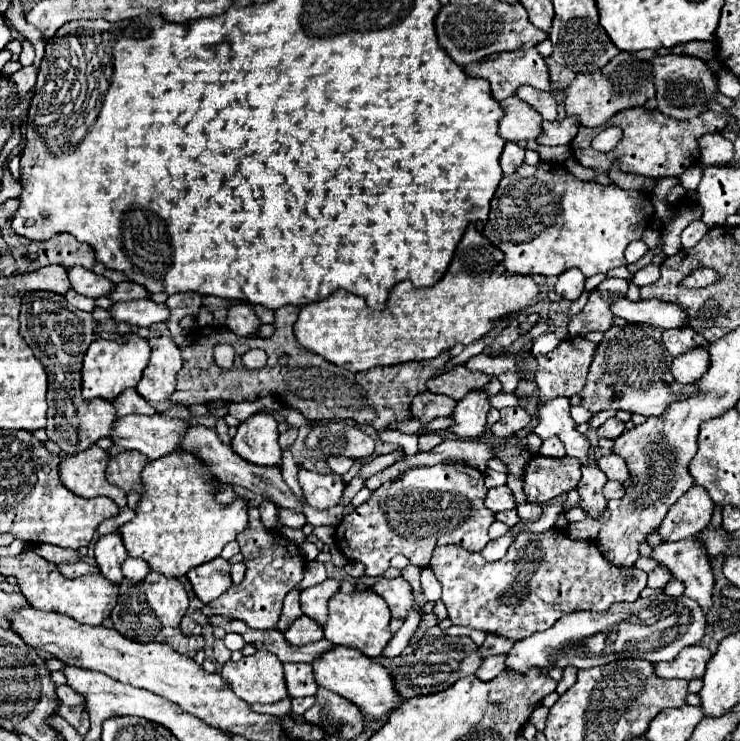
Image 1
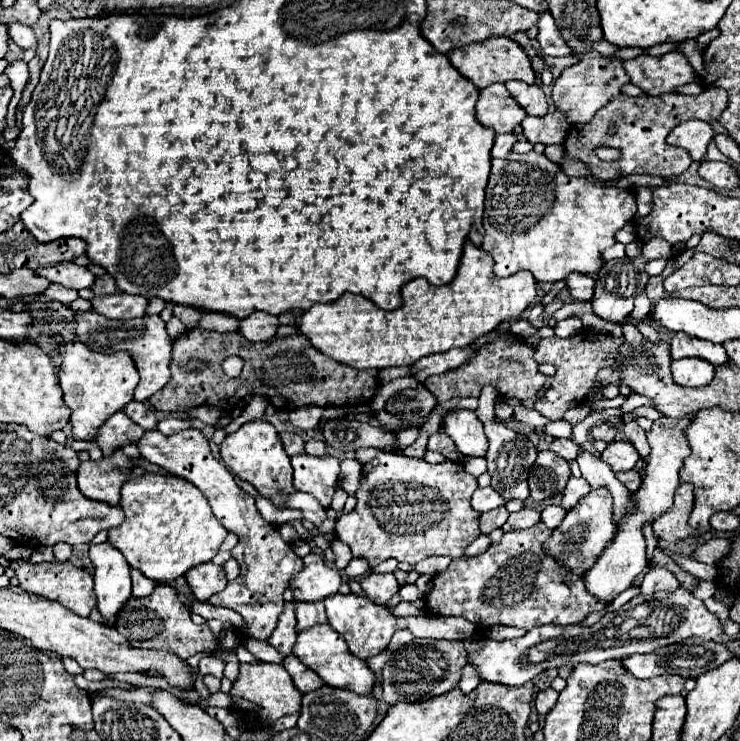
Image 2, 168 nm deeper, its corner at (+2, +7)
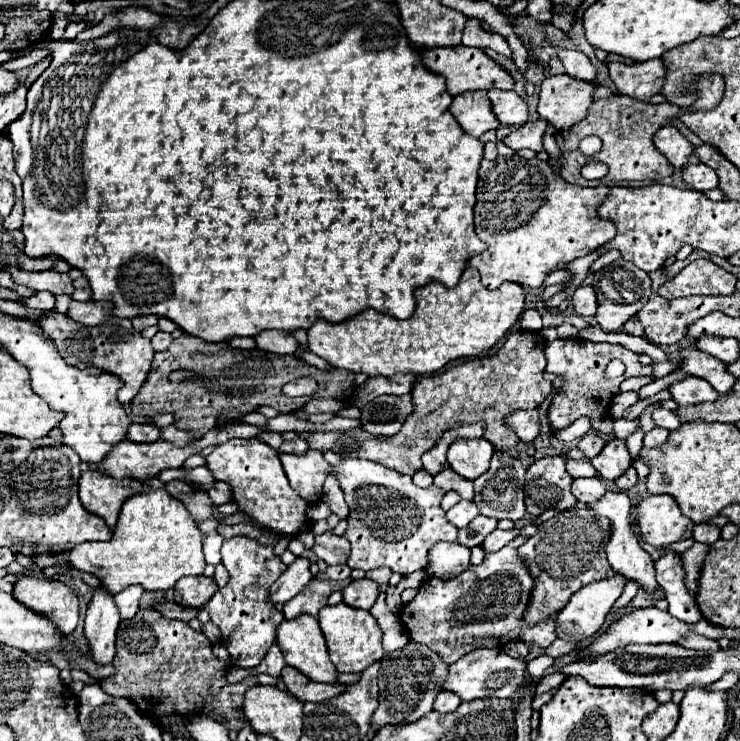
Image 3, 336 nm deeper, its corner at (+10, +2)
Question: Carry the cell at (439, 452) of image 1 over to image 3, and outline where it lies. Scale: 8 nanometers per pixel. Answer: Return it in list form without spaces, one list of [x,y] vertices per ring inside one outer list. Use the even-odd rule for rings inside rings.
[[[328,476],[326,484],[324,484],[324,502],[330,506],[330,510],[334,514],[338,514],[338,518],[346,518],[348,516],[348,506],[344,500],[344,492],[336,480],[336,476]]]

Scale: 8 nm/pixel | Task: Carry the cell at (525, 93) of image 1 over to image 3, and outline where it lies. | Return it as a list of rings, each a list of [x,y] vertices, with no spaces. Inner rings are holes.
[[[488,90],[494,114],[502,124],[526,124],[530,120],[528,104],[514,90]]]

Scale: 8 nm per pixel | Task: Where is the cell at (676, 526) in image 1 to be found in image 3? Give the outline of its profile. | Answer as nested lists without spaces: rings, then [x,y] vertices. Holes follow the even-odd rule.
[[[656,494],[638,504],[638,528],[652,546],[668,546],[692,538],[694,522],[684,518],[676,500],[668,494]]]

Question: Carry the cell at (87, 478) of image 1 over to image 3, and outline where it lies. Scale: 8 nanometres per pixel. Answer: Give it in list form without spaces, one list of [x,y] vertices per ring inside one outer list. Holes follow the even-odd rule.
[[[86,470],[80,476],[80,502],[84,508],[106,520],[110,528],[114,528],[122,502],[132,496],[144,492],[146,486],[136,478],[112,478],[100,474],[98,470]]]

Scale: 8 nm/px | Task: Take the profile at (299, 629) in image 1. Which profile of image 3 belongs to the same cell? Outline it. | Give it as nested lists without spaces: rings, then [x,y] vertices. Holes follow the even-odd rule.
[[[312,580],[312,586],[308,586],[308,590],[302,590],[296,598],[288,600],[282,608],[284,618],[292,620],[298,618],[302,614],[310,614],[310,616],[318,616],[318,610],[328,602],[328,596],[332,594],[330,584],[322,582],[322,580]]]

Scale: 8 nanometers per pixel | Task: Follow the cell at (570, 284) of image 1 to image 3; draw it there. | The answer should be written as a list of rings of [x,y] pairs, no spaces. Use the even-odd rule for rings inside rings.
[[[578,286],[572,294],[574,312],[580,316],[594,316],[596,314],[596,294],[592,294],[590,286]]]

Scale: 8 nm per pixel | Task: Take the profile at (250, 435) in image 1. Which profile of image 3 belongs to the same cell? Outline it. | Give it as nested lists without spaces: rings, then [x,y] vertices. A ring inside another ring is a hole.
[[[230,438],[228,442],[216,446],[216,450],[206,458],[206,466],[212,470],[216,480],[232,484],[234,502],[238,502],[240,510],[250,514],[260,526],[284,536],[294,536],[302,526],[308,526],[308,504],[290,488],[278,452],[262,440]]]

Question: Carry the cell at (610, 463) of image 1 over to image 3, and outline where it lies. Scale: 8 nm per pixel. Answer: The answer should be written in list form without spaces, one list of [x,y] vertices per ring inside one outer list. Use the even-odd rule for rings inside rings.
[[[614,438],[604,446],[604,450],[596,458],[590,460],[590,464],[596,468],[596,472],[602,478],[616,480],[618,476],[622,476],[628,470],[628,466],[632,464],[632,458],[626,450],[624,440]]]

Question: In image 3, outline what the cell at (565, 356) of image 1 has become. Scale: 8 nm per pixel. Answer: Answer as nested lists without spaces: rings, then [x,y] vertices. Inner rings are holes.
[[[566,338],[566,340],[554,340],[544,344],[544,356],[546,356],[546,372],[554,372],[562,376],[562,386],[558,394],[552,398],[552,404],[548,406],[546,418],[550,428],[566,428],[576,418],[588,416],[592,418],[592,430],[598,434],[610,434],[612,432],[612,418],[608,414],[612,396],[618,394],[618,386],[622,380],[630,376],[650,376],[652,366],[644,366],[638,360],[638,354],[630,352],[628,348],[620,344],[596,344],[582,338]],[[612,358],[620,358],[626,364],[624,378],[608,380],[604,376],[604,368]]]

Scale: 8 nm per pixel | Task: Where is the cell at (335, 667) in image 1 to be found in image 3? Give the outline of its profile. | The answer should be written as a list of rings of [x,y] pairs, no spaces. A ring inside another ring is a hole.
[[[308,614],[294,618],[294,620],[284,620],[278,626],[276,632],[276,642],[284,654],[284,660],[288,666],[294,666],[296,670],[300,670],[302,674],[306,674],[312,682],[322,682],[322,684],[338,684],[338,670],[332,664],[332,660],[328,658],[328,650],[326,650],[326,640],[324,634],[318,626],[316,618],[308,618]]]

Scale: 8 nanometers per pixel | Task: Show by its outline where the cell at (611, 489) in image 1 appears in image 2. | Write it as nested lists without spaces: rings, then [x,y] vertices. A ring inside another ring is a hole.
[[[636,469],[626,471],[626,473],[618,473],[616,477],[618,477],[618,479],[620,479],[620,481],[622,481],[622,483],[624,483],[624,485],[626,485],[626,487],[632,491],[632,493],[634,493],[634,491],[640,487],[640,481],[642,481]]]

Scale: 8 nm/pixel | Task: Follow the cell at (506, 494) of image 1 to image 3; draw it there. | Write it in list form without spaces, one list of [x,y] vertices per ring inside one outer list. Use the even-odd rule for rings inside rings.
[[[460,500],[456,506],[452,506],[448,512],[446,512],[446,518],[458,526],[458,528],[464,528],[468,526],[476,516],[478,516],[478,506],[472,502],[472,500]]]

